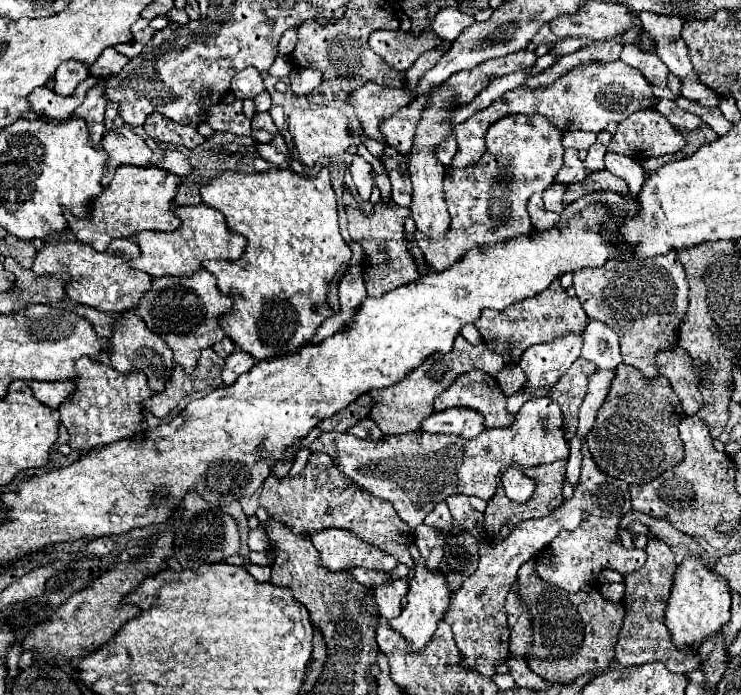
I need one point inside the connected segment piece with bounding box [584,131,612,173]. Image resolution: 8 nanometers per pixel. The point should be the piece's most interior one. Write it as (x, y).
(596, 153)

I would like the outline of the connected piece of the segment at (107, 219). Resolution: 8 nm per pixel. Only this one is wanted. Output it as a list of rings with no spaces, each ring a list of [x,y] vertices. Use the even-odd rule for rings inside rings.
[[[118,167],[112,183],[94,199],[90,217],[76,219],[64,209],[64,217],[68,219],[70,231],[76,235],[78,241],[94,247],[96,251],[106,251],[112,239],[128,239],[138,235],[140,231],[176,231],[180,219],[172,213],[172,201],[182,185],[182,177],[172,175],[158,167]]]

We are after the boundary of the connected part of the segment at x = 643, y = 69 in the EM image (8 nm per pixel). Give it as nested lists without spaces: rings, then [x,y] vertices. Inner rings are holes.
[[[626,45],[622,51],[622,61],[630,67],[638,69],[652,85],[666,87],[668,83],[668,67],[662,63],[662,59],[652,53],[642,53],[636,45]]]

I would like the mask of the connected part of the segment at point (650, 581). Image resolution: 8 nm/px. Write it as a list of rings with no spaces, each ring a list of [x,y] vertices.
[[[659,539],[648,540],[646,565],[634,573],[624,575],[624,599],[622,605],[626,609],[626,617],[624,617],[624,627],[618,635],[618,643],[614,647],[616,651],[616,661],[624,667],[628,665],[644,665],[644,663],[654,663],[660,661],[664,663],[672,673],[690,673],[696,669],[702,669],[700,661],[690,661],[694,657],[698,657],[696,647],[676,647],[672,643],[670,631],[664,625],[664,609],[668,603],[668,595],[670,595],[670,585],[672,585],[672,577],[676,571],[676,561],[672,555],[672,549]]]

